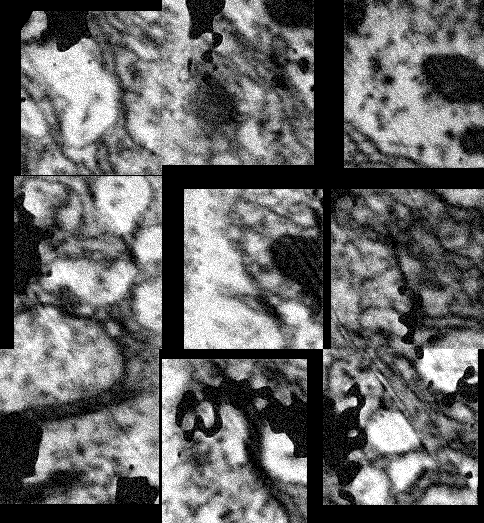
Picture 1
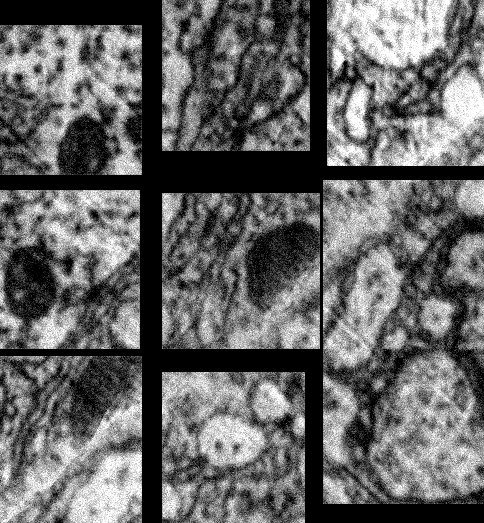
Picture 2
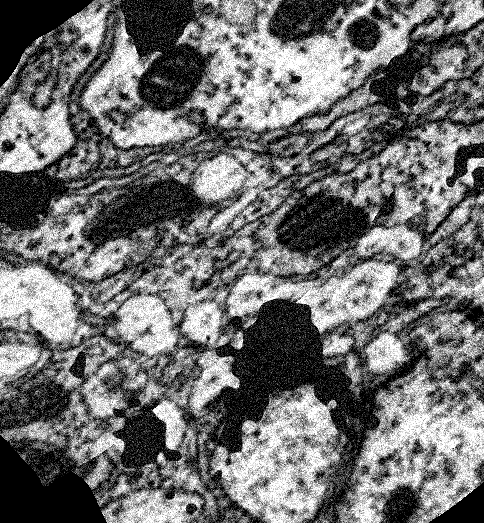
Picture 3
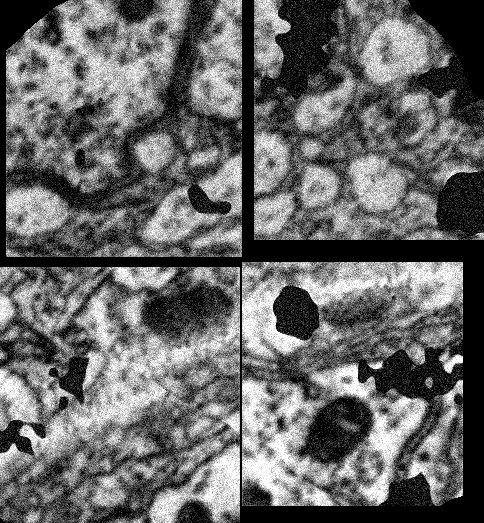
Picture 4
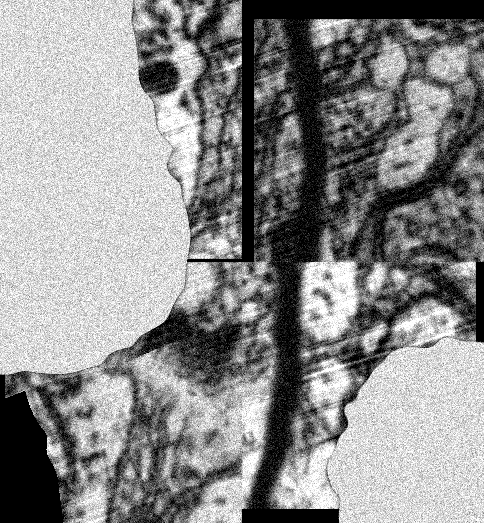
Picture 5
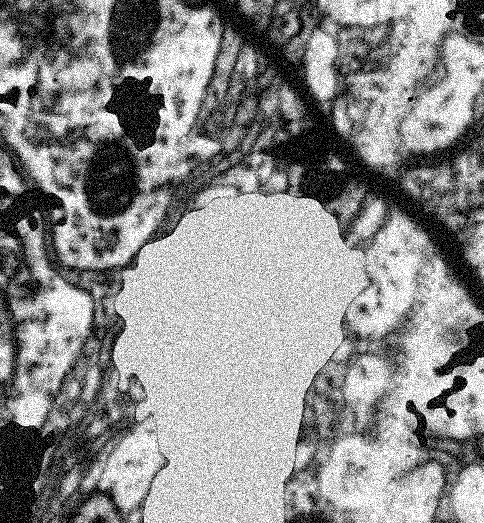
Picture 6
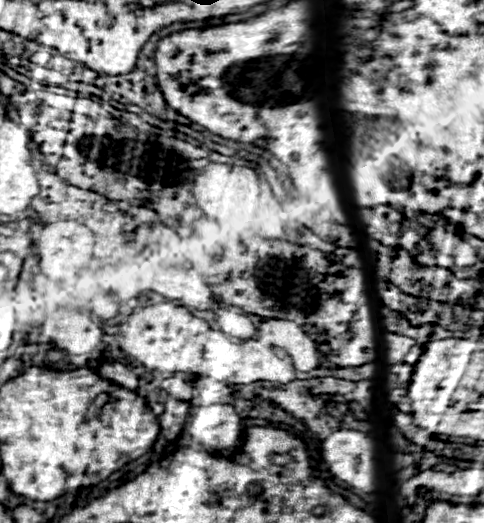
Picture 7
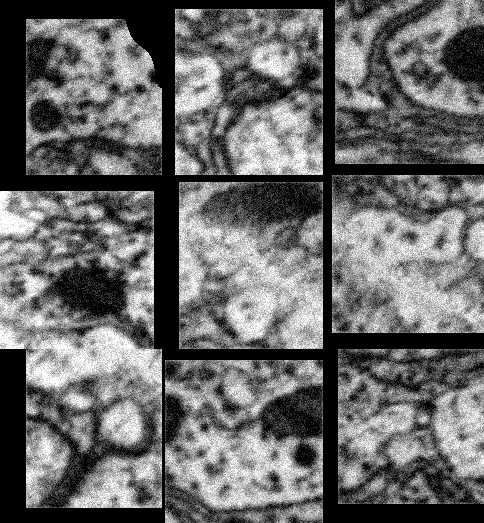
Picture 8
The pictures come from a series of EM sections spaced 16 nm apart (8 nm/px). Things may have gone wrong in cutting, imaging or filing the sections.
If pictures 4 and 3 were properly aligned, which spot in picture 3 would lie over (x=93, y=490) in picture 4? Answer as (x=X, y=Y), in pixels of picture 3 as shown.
(x=464, y=63)

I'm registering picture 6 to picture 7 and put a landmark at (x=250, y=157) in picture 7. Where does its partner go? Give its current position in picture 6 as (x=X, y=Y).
(x=185, y=197)

